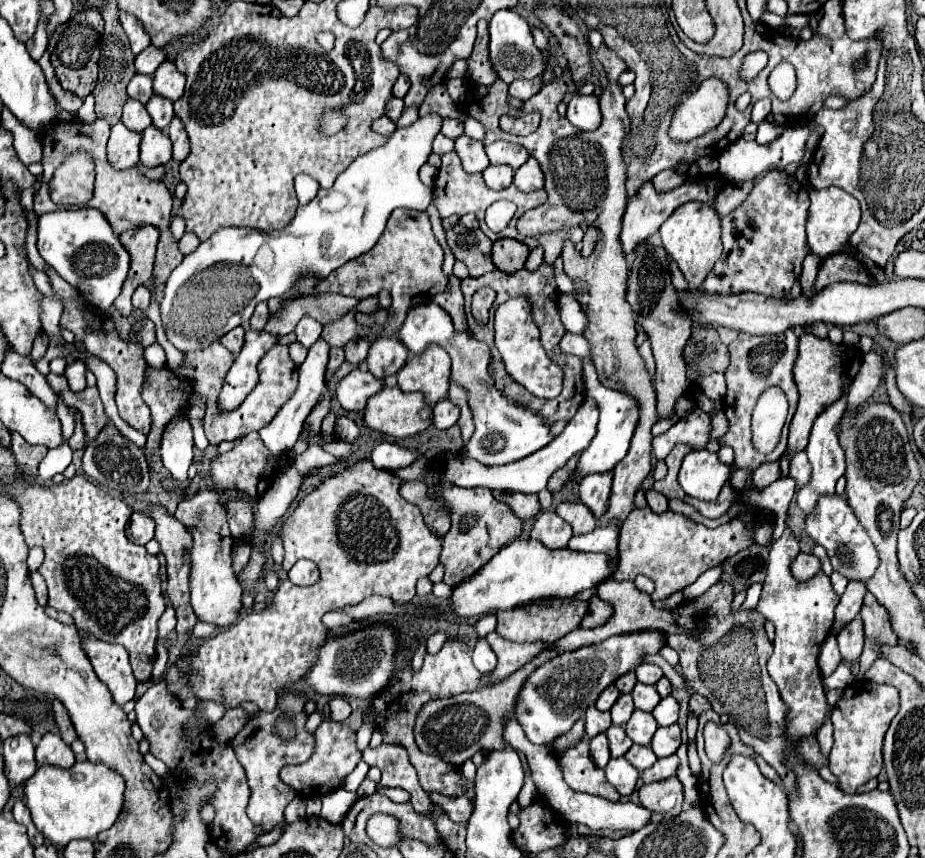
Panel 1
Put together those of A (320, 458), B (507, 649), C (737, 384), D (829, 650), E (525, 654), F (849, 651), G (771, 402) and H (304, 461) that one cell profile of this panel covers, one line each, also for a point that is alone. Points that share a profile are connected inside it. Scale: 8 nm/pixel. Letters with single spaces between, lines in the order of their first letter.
A H
B E
C
D
F
G

